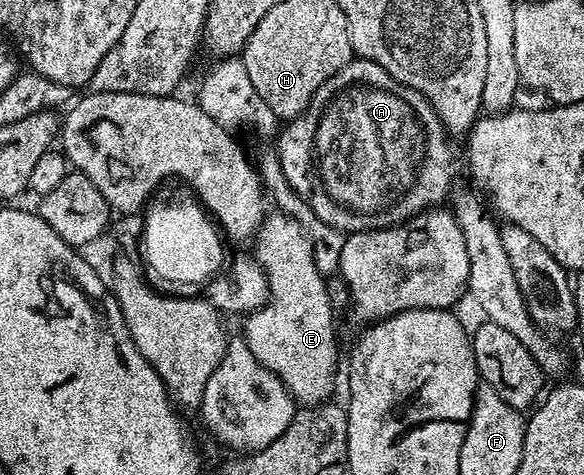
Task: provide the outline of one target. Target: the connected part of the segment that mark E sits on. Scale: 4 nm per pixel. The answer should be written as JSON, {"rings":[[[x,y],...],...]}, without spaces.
{"rings":[[[281,213],[265,214],[264,223],[256,232],[254,258],[268,278],[268,302],[258,311],[253,311],[243,320],[242,338],[250,345],[250,353],[266,369],[270,369],[284,382],[293,400],[300,405],[315,405],[325,402],[336,379],[336,323],[332,320],[334,308],[328,296],[325,276],[314,263],[314,253],[304,230],[293,219]]]}

